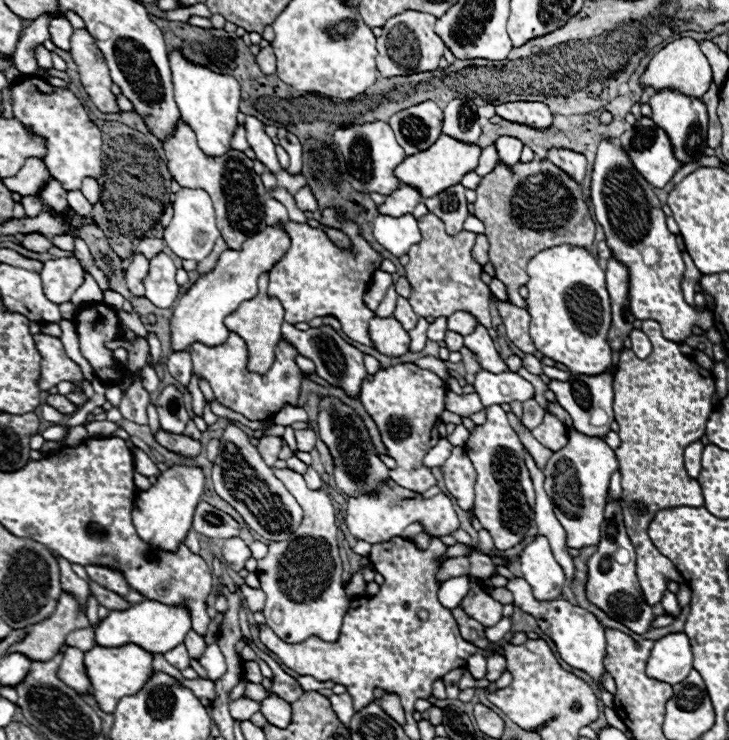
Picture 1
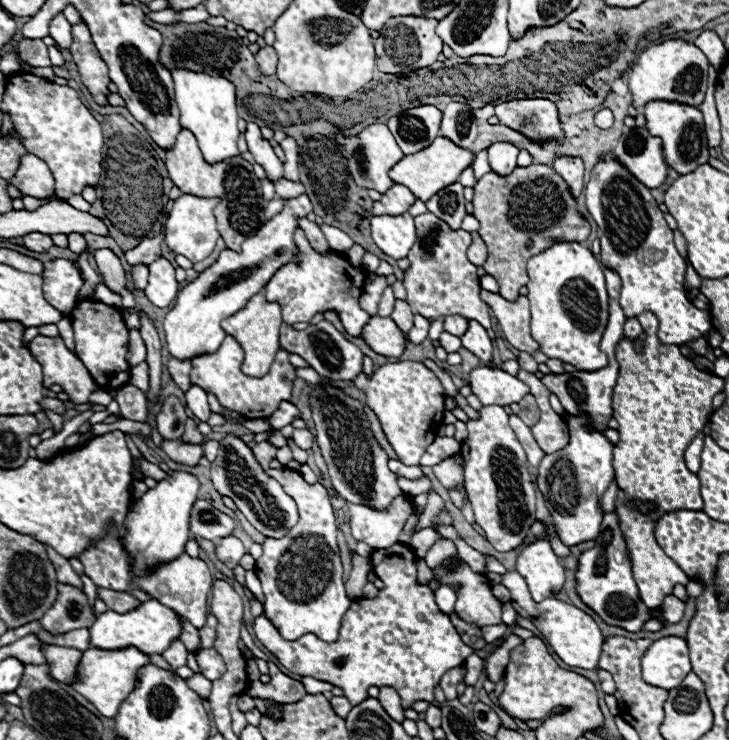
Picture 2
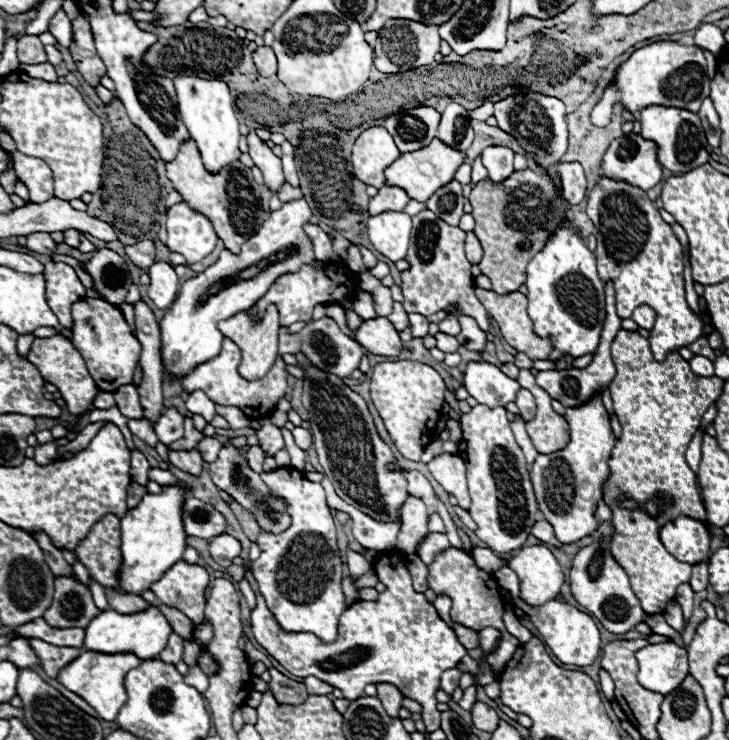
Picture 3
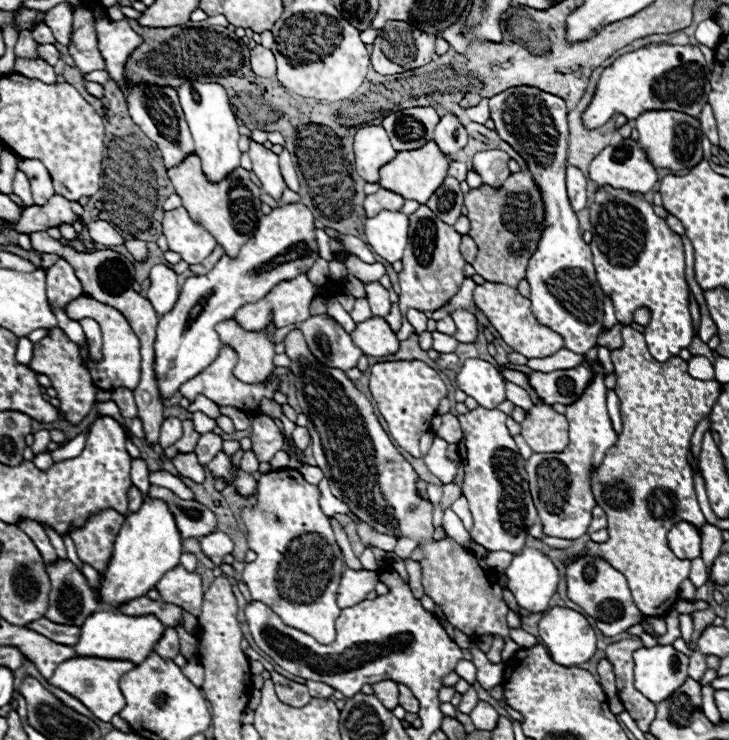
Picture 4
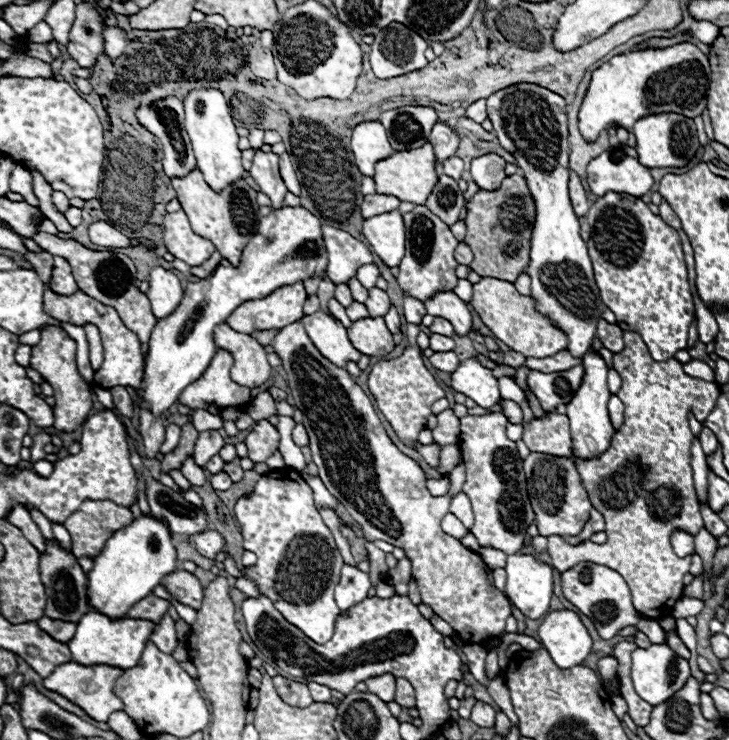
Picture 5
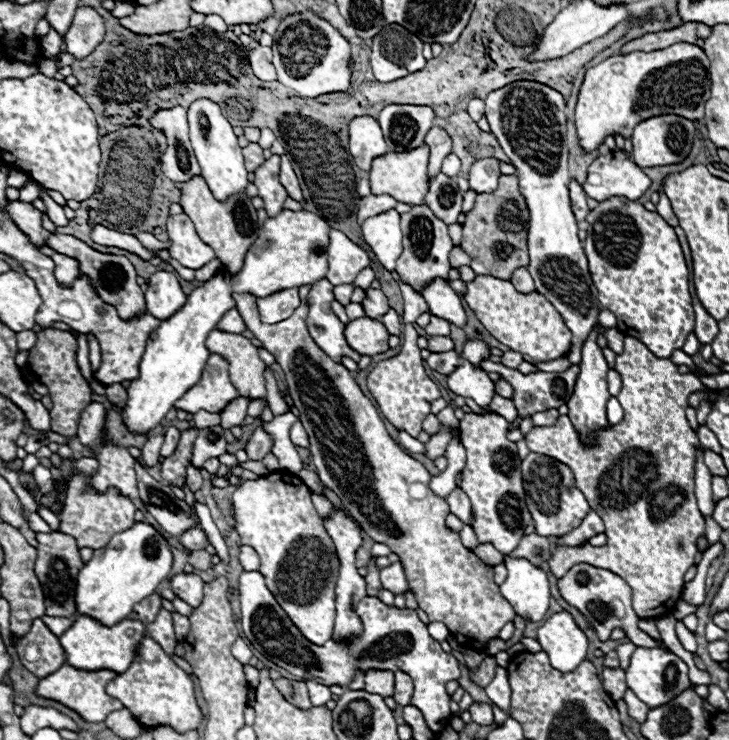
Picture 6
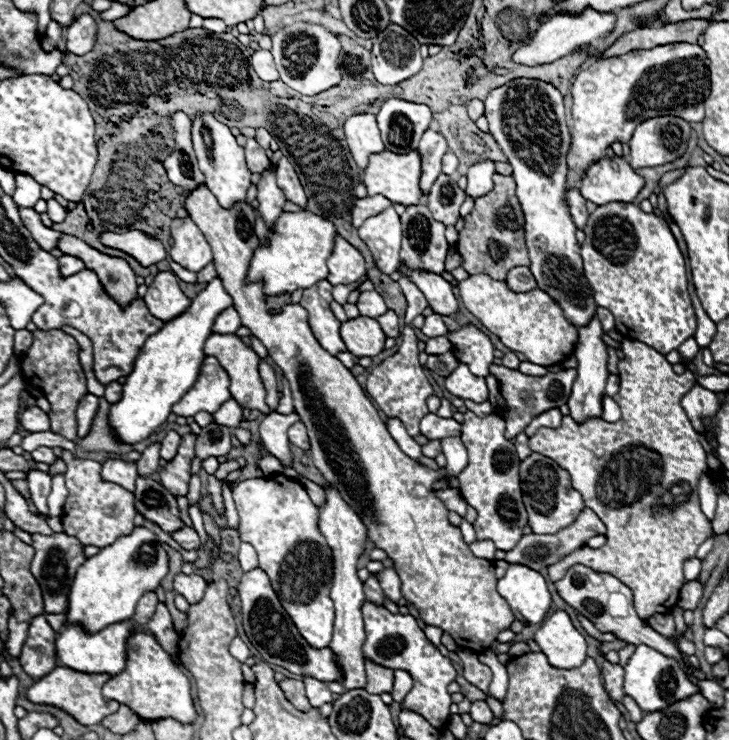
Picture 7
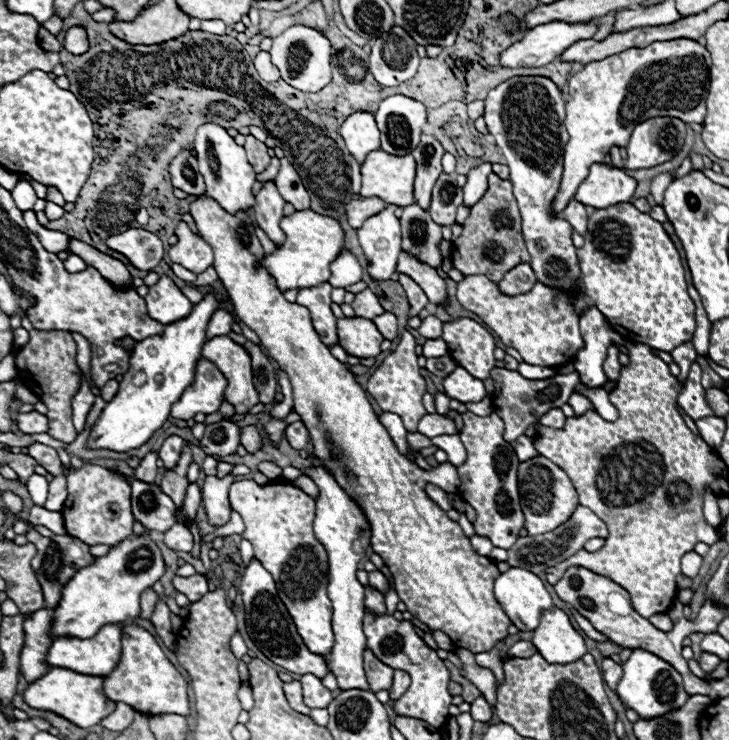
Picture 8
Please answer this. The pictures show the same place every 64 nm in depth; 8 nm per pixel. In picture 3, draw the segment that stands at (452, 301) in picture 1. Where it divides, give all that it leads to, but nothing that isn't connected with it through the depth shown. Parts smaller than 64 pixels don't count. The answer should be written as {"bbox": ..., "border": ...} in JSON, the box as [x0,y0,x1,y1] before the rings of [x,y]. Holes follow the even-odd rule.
{"bbox":[400,210,490,332],"border":[[[424,210],[412,216],[412,246],[408,248],[408,254],[406,254],[410,268],[402,272],[402,284],[400,284],[404,292],[402,304],[408,312],[418,312],[424,316],[436,314],[456,304],[458,314],[472,316],[478,322],[478,326],[484,332],[488,332],[490,316],[474,294],[476,286],[474,286],[474,276],[472,276],[472,264],[466,260],[464,242],[466,242],[464,230],[456,226],[448,226],[430,210]]]}

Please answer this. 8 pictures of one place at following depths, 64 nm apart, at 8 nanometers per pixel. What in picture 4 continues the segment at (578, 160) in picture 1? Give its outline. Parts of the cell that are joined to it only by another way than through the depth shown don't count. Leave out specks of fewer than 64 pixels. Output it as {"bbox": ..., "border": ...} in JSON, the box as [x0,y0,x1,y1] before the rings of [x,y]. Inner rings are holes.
{"bbox":[566,164,588,210],"border":[[[566,164],[566,192],[574,210],[582,210],[588,204],[586,196],[586,176],[580,168]]]}

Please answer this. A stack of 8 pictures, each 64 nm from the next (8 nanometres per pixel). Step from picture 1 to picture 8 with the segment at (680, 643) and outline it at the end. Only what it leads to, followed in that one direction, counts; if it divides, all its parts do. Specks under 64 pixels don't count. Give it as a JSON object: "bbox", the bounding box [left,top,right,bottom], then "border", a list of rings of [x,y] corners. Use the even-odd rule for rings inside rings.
{"bbox":[618,648,688,718],"border":[[[636,648],[628,658],[628,662],[622,664],[622,670],[624,670],[624,676],[618,684],[618,698],[626,706],[636,710],[640,718],[654,718],[654,716],[666,714],[670,710],[680,708],[688,700],[688,692],[684,690],[680,672],[672,664],[668,664],[666,660],[658,658],[648,650]]]}

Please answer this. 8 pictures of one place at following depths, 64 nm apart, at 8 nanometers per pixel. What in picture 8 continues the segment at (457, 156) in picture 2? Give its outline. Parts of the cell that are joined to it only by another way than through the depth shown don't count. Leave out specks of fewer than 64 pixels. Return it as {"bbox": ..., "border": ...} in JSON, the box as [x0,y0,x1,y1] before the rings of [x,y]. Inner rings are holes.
{"bbox":[360,150,416,206],"border":[[[376,150],[366,156],[360,168],[362,172],[362,196],[378,196],[388,204],[410,206],[414,204],[414,178],[416,160],[412,154],[394,156],[384,150]]]}

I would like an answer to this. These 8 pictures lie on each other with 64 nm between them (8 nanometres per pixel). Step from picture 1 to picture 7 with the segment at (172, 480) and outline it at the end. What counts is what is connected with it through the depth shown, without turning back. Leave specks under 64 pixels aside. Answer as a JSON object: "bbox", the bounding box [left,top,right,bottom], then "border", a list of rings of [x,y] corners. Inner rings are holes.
{"bbox":[68,528,168,632],"border":[[[134,528],[130,534],[116,538],[116,542],[102,548],[78,568],[68,598],[68,626],[84,622],[88,632],[96,632],[120,620],[130,620],[138,600],[146,592],[154,592],[166,574],[168,554],[156,540],[154,532],[148,528]]]}

